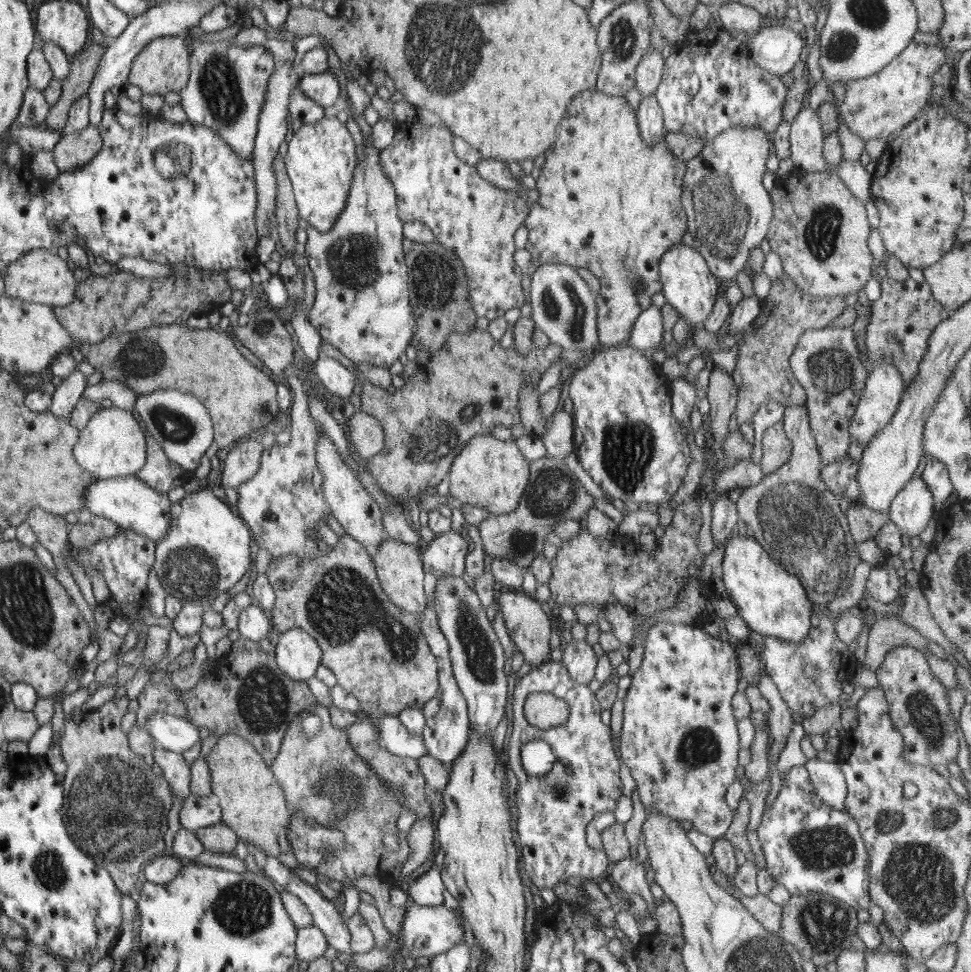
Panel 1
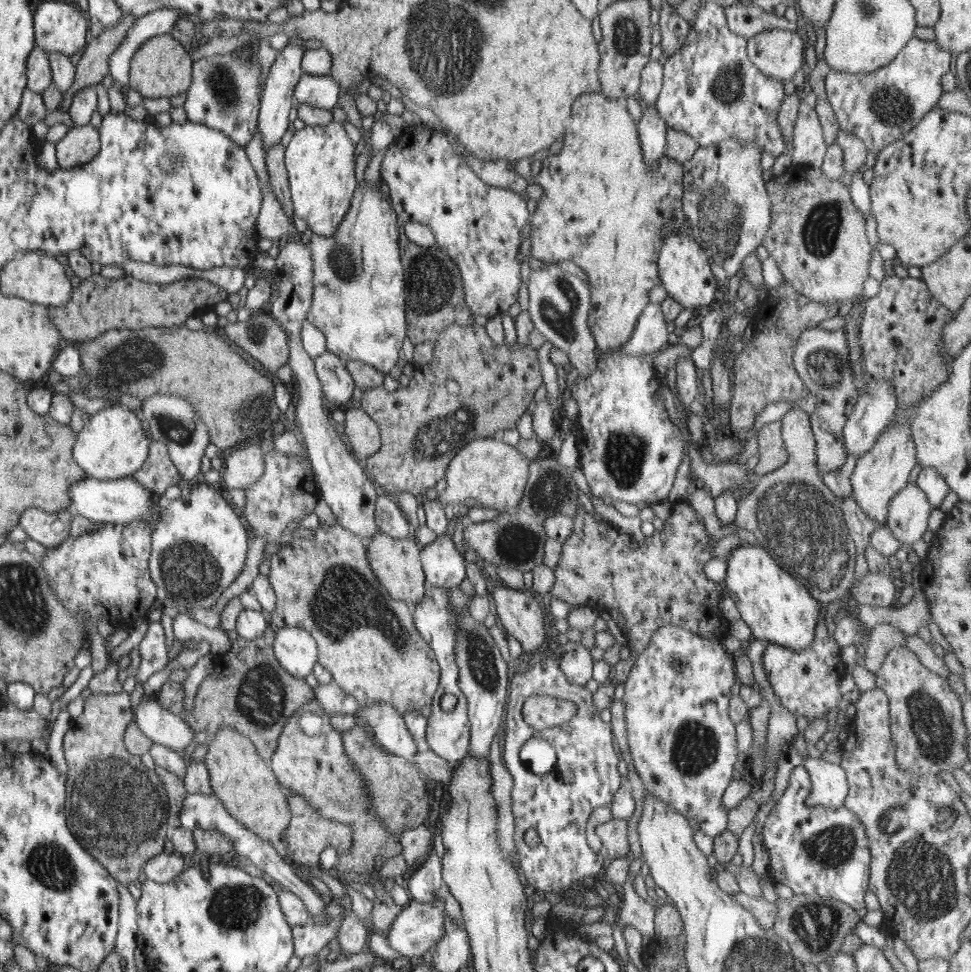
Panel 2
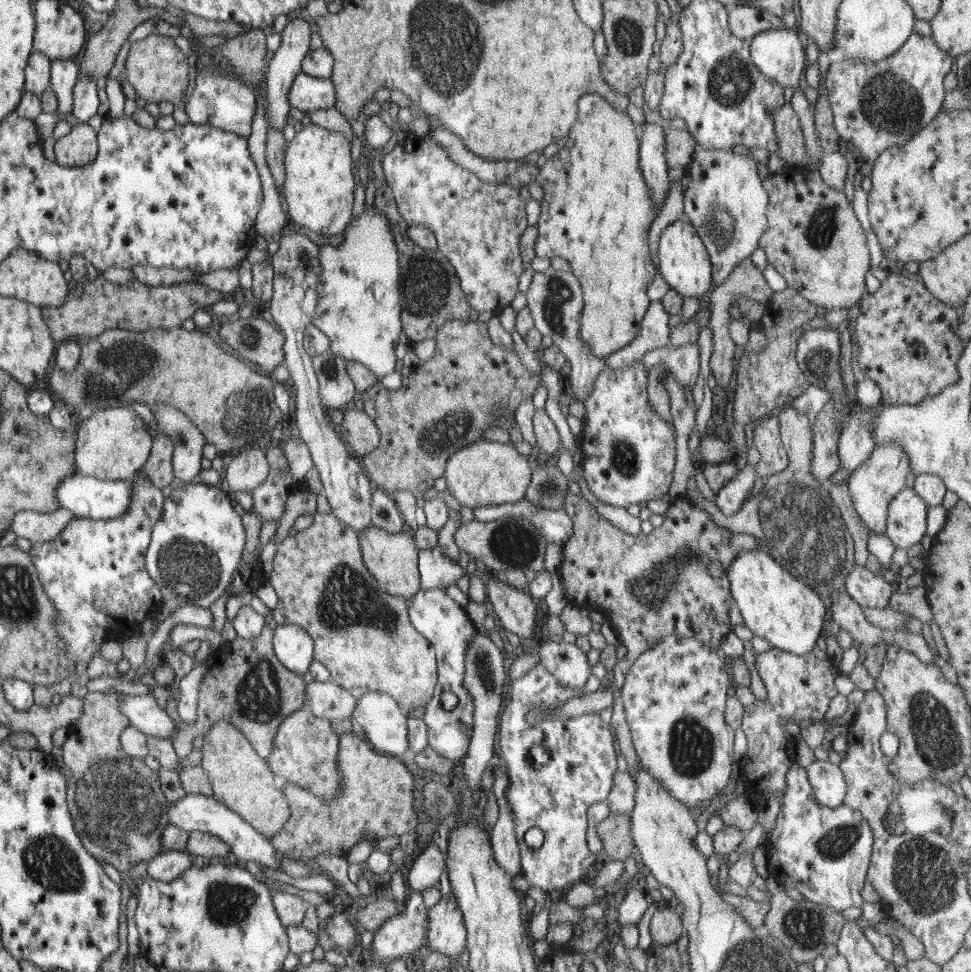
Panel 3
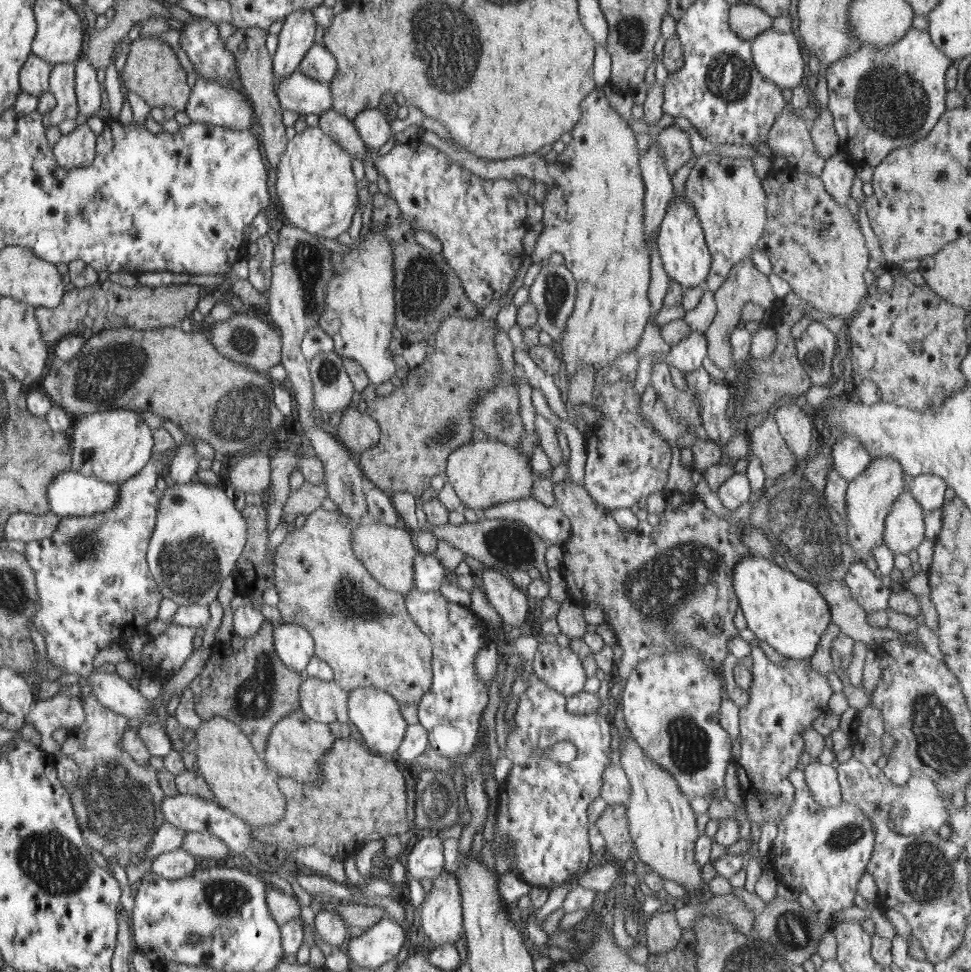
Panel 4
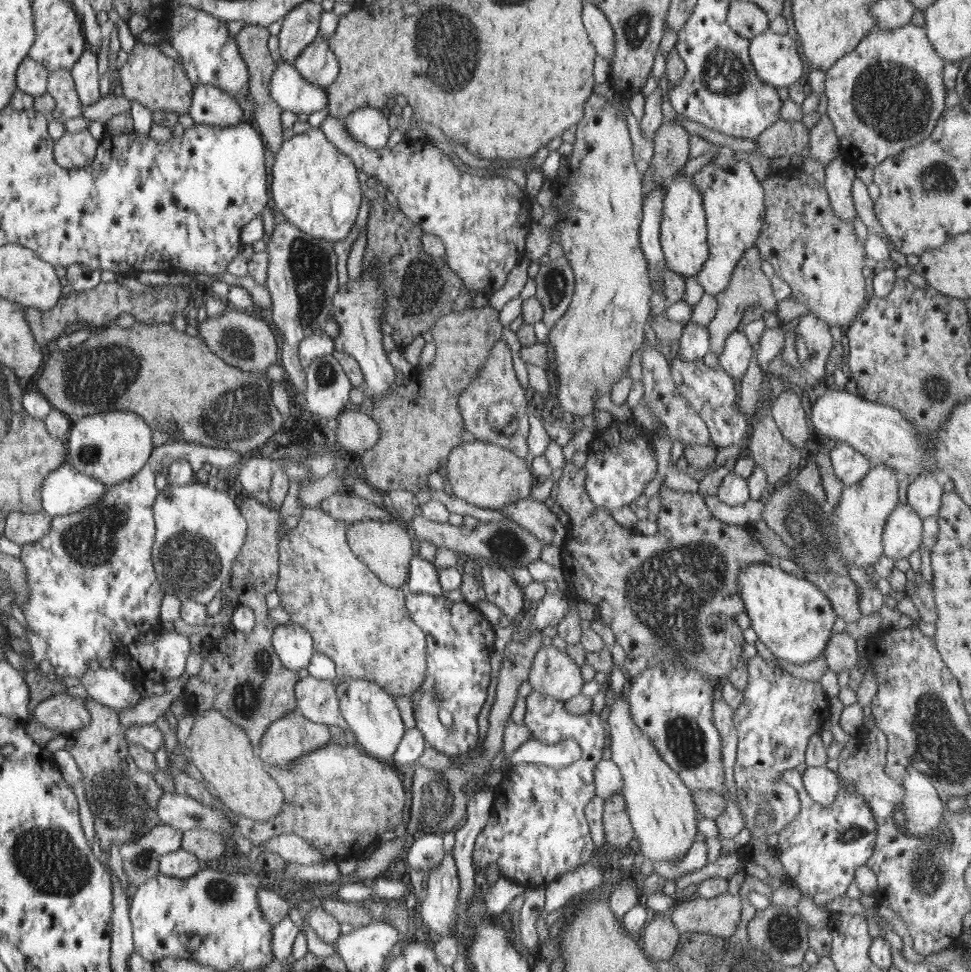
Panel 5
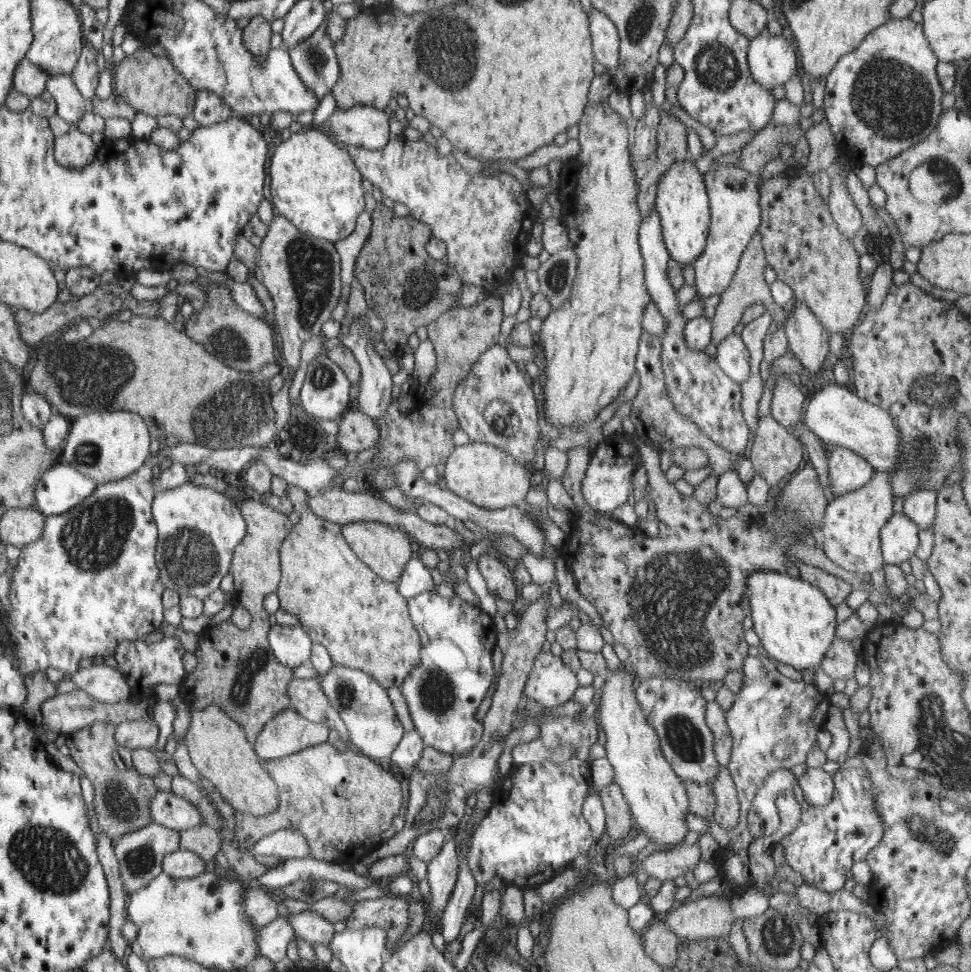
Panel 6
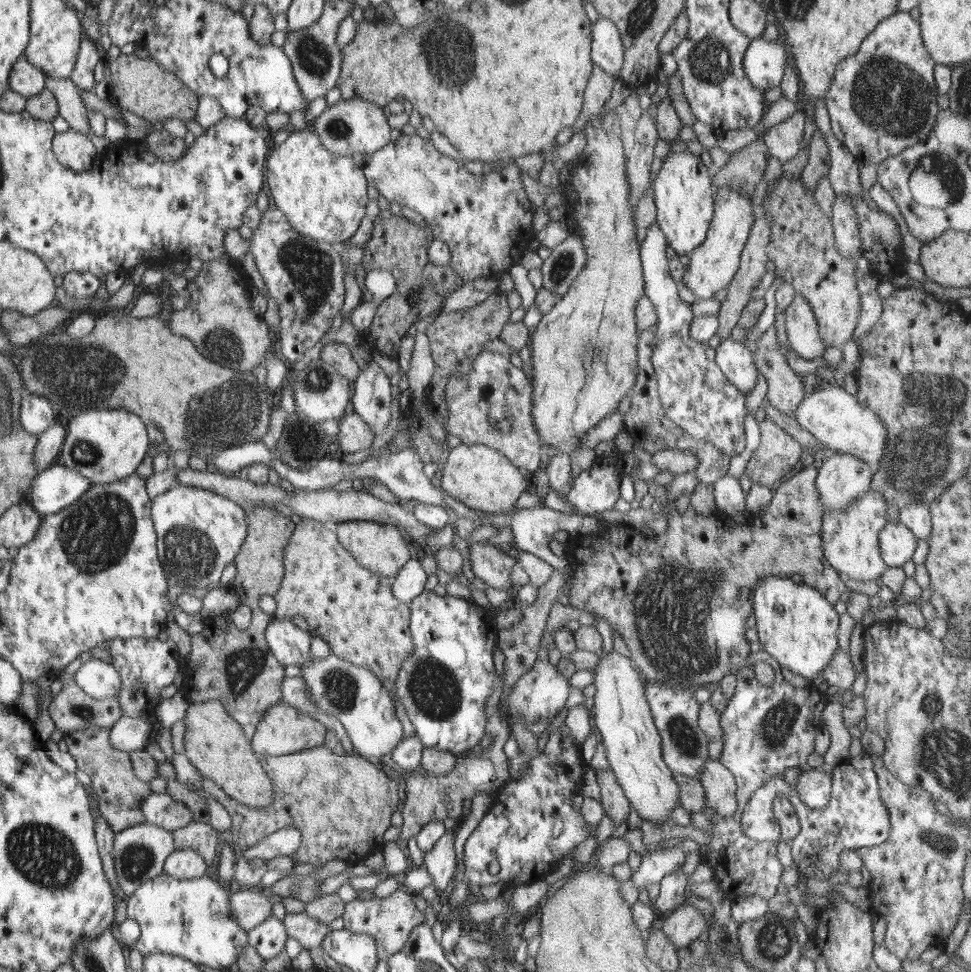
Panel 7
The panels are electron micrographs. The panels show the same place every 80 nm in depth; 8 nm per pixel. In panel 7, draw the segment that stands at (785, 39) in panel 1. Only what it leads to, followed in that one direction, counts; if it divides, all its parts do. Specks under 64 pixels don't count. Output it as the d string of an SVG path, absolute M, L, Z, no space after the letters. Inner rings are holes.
M763 35L758 38L752 39L749 47L746 49L744 56L744 72L747 74L748 80L762 91L767 91L774 86L781 84L781 80L786 71L786 62L788 56L788 47L784 41L765 40Z

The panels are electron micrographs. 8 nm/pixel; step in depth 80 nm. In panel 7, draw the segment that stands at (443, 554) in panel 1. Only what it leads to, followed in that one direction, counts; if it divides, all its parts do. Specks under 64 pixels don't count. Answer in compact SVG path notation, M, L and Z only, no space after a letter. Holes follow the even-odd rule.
M417 558L410 559L393 578L393 594L402 602L411 603L414 598L425 591L428 575L422 569Z

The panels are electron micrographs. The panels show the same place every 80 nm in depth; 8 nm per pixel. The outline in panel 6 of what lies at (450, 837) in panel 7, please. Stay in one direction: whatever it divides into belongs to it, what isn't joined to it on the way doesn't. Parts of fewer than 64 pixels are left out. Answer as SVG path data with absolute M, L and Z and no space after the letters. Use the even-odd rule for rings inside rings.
M452 838L445 840L441 852L427 862L431 895L425 900L426 914L434 919L435 928L440 926L441 914L456 888L459 860L455 844Z

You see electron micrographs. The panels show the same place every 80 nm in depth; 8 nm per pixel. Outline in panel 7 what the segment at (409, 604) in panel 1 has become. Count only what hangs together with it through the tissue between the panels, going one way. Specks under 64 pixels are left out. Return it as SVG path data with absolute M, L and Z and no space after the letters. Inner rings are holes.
M348 521L335 524L338 539L342 547L350 551L362 566L378 574L394 578L401 568L410 560L410 550L404 536L394 525L383 525L377 522Z

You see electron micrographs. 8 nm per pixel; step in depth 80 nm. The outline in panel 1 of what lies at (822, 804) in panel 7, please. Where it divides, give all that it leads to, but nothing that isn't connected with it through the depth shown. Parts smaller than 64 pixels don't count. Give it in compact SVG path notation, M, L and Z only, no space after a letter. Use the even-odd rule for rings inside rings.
M814 757L806 762L805 768L818 799L833 810L844 811L847 784L839 764Z

